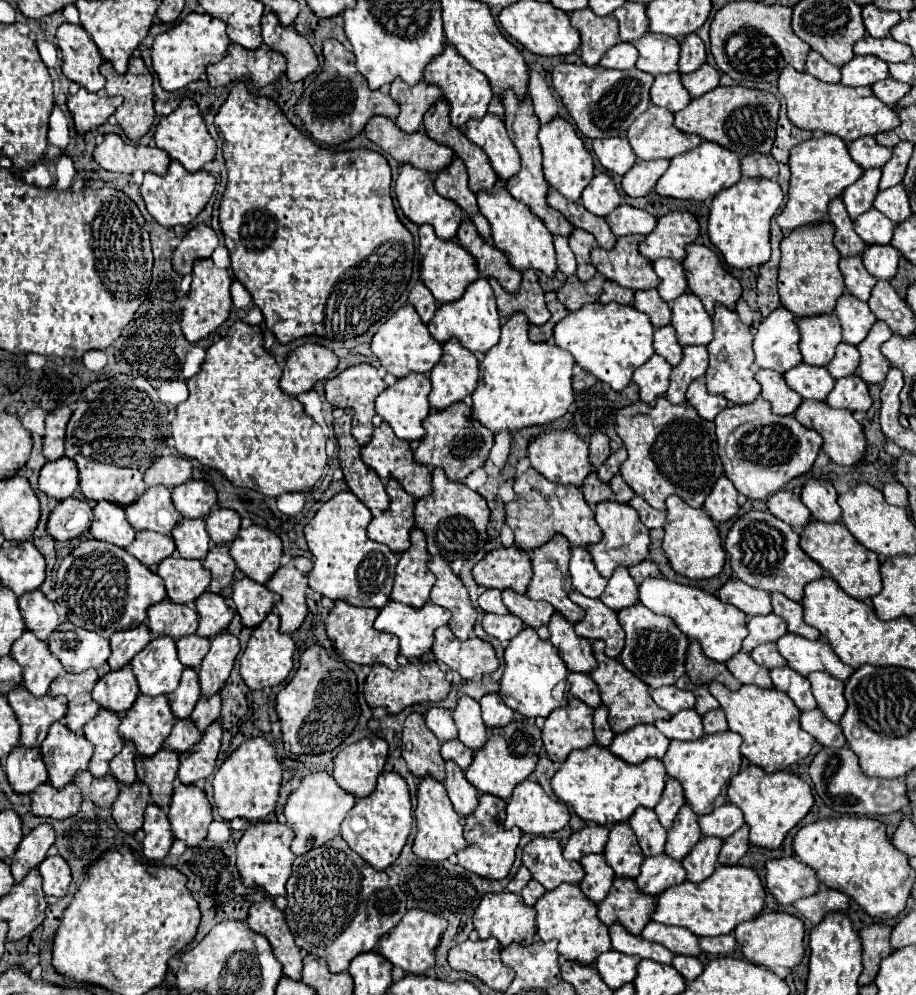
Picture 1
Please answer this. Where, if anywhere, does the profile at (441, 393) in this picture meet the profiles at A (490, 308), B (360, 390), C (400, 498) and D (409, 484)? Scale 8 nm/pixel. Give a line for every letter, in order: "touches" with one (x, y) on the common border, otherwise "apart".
A: touches (461, 345)
B: apart
C: apart
D: apart

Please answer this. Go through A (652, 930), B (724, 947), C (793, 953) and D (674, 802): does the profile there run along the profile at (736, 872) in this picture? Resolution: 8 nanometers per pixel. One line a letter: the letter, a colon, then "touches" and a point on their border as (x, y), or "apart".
A: touches (675, 925)
B: touches (715, 935)
C: touches (746, 920)
D: apart

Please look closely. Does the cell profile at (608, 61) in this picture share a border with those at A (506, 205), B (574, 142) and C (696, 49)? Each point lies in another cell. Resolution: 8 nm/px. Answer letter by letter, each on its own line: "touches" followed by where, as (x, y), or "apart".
A: apart
B: apart
C: apart

